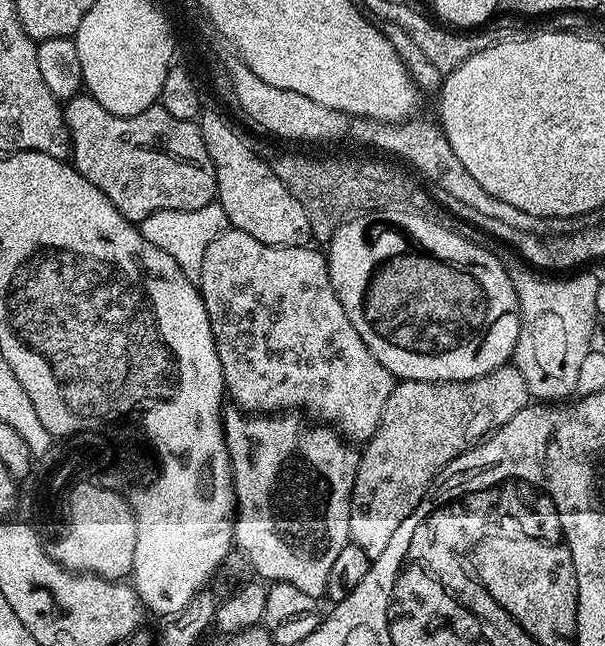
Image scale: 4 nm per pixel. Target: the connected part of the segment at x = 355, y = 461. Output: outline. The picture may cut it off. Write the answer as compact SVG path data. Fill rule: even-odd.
M225 411L222 416L224 425L224 446L228 449L228 462L232 477L232 491L234 493L234 523L232 525L232 538L235 551L240 551L248 560L260 560L259 575L265 581L278 584L298 586L306 594L317 598L324 596L326 590L326 577L342 546L350 541L350 502L354 490L354 478L360 465L360 452L352 449L338 433L324 424L307 424L300 416L239 416L236 412Z

